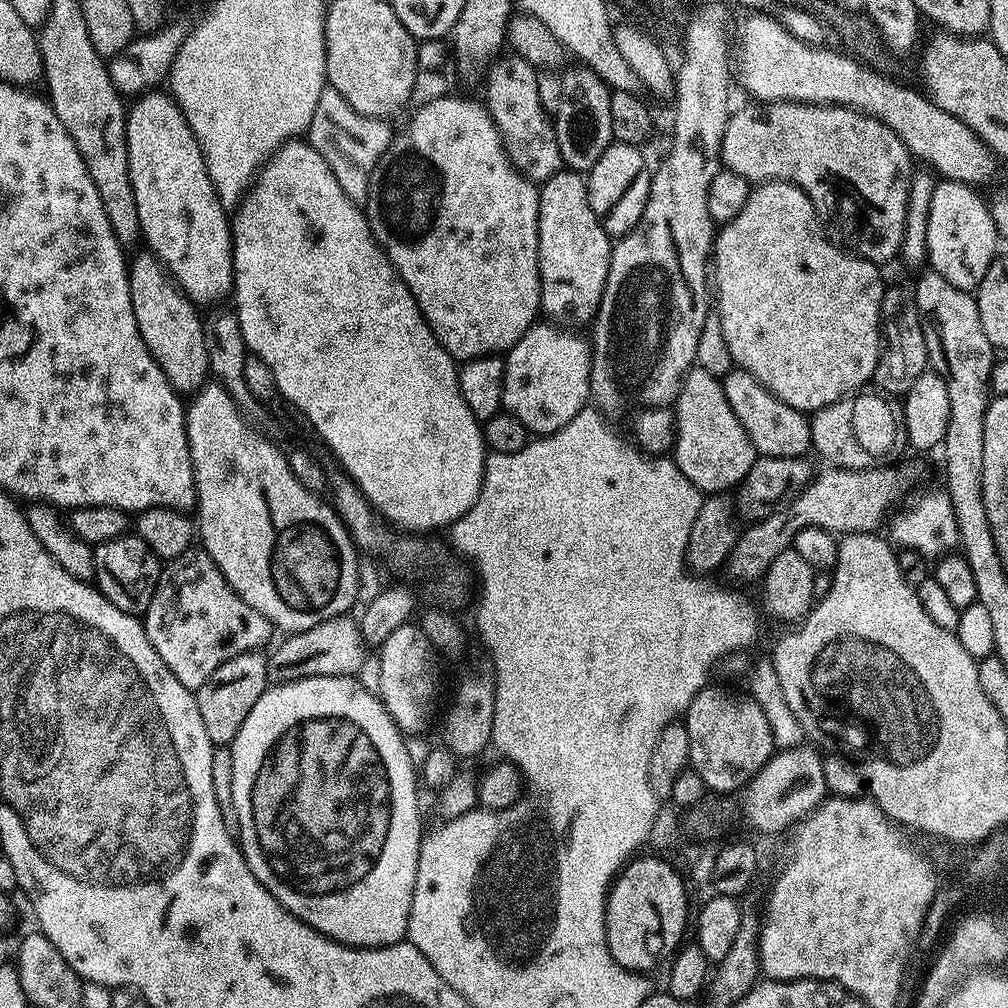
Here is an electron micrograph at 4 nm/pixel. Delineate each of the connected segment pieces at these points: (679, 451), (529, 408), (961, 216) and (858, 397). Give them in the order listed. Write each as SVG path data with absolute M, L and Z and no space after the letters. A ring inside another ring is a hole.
M695 366L689 368L676 394L674 411L674 459L678 470L704 494L724 494L729 491L727 488L739 486L752 463L758 459L758 453L746 430L742 430L742 422L738 422L734 410L730 410L723 383L717 377L706 374L706 370Z
M537 322L518 338L513 348L509 348L504 356L504 385L502 386L502 408L509 412L522 426L528 428L529 433L537 437L549 436L556 432L574 414L578 414L589 403L592 391L590 390L590 370L592 369L592 345L587 339L579 336L579 331L569 330L564 326L557 326L552 322Z
M941 179L934 190L934 198L930 198L930 227L926 229L927 263L931 271L942 274L942 278L946 278L950 286L958 286L965 290L975 290L980 285L986 270L998 255L998 237L989 201L985 197L983 200L976 192L979 191L971 184Z
M861 390L851 396L834 402L825 408L819 408L817 412L811 413L810 423L812 425L812 448L825 461L825 465L833 468L878 468L887 465L895 456L906 452L908 435L904 429L904 413L892 409L893 401L887 395L879 391Z

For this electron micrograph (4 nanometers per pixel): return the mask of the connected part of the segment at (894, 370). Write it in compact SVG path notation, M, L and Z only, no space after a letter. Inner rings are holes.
M885 287L880 307L880 330L882 333L880 357L871 383L881 393L892 398L900 398L910 390L910 386L914 386L914 378L918 378L929 367L926 338L922 334L916 297L909 289L907 292L904 288Z

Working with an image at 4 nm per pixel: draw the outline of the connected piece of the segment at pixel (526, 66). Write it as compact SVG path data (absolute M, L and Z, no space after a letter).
M518 55L506 56L497 59L489 67L482 100L492 116L494 126L500 132L512 164L529 180L543 182L562 168L554 120L538 98L537 69Z

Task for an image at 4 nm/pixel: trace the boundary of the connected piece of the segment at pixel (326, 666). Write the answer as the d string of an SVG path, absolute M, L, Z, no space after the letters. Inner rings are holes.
M348 614L318 622L318 626L310 626L310 630L294 632L283 639L268 656L268 679L278 684L315 676L356 676L364 664L366 645L360 626Z

